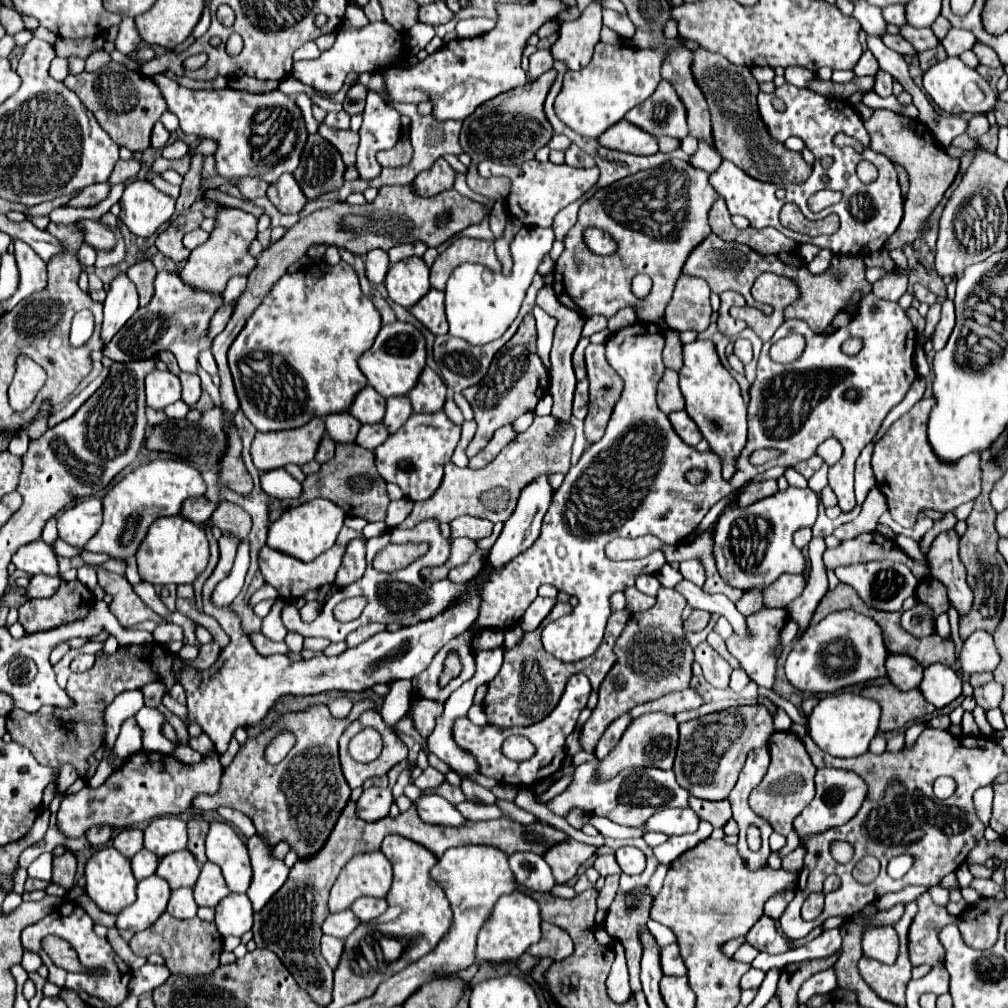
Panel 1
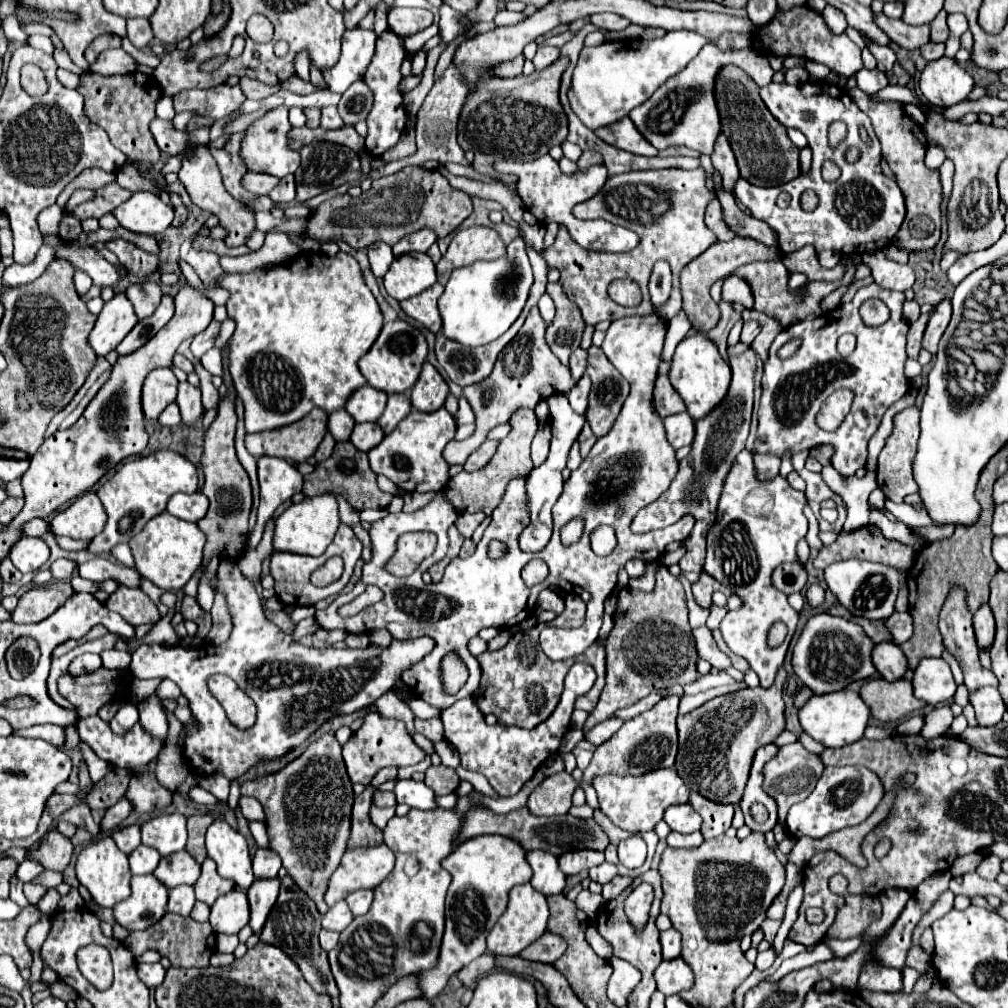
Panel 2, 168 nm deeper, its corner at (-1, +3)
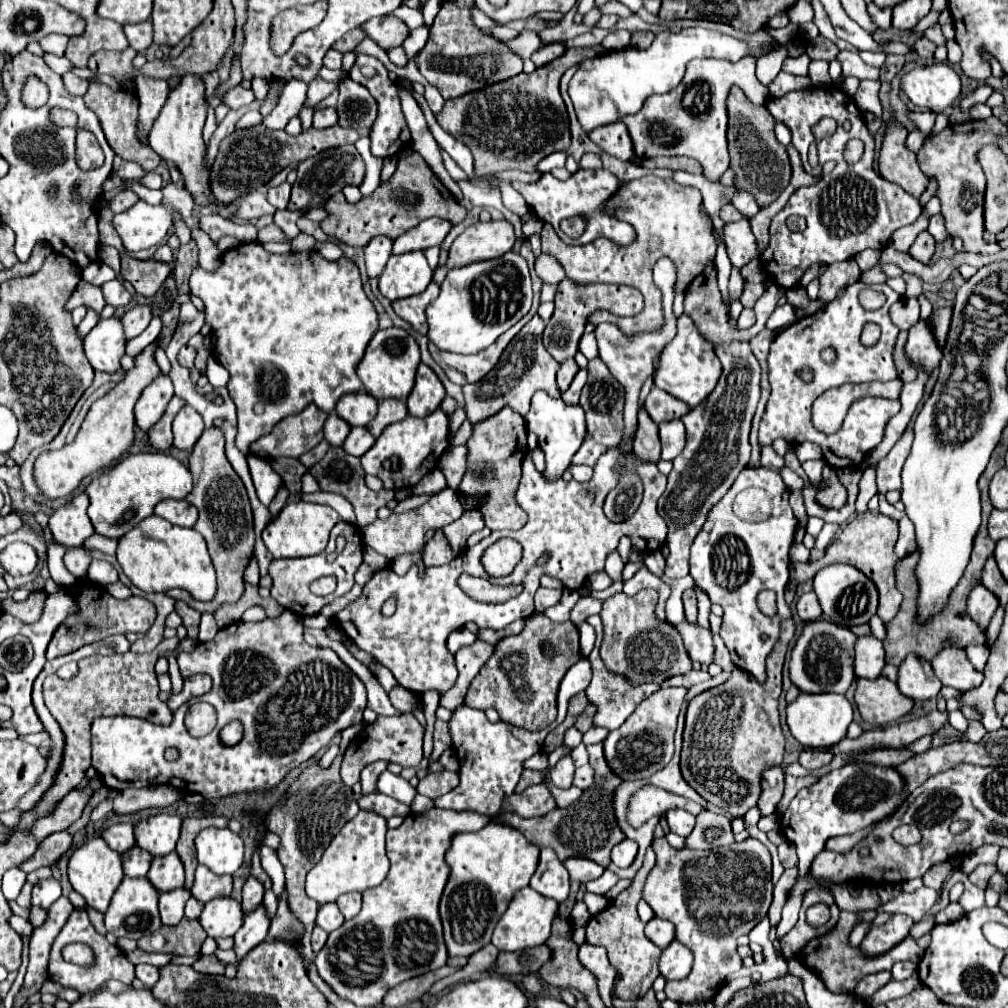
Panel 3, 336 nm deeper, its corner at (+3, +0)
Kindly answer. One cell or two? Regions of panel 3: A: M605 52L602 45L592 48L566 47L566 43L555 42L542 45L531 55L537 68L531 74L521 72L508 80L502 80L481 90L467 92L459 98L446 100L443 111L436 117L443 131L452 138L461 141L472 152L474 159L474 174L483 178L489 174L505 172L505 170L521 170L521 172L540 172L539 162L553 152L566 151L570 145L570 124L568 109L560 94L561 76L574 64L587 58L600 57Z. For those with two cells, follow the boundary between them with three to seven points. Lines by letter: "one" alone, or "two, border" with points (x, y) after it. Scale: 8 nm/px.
A: two, border (566, 47), (560, 55), (537, 68)

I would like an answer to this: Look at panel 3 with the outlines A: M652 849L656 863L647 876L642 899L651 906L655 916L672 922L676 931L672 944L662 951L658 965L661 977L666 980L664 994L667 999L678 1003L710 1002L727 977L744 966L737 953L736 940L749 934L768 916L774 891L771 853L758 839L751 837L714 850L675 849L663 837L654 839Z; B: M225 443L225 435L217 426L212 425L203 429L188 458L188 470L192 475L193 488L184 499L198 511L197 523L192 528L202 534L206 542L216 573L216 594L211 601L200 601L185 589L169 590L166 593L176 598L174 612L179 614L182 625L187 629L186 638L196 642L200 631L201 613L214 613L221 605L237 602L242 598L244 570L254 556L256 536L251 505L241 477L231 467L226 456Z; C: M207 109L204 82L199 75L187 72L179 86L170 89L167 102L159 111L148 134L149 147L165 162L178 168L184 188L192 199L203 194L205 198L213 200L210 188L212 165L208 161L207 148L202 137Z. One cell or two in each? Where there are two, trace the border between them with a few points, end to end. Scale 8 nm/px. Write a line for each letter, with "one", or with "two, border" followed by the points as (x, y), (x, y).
A: two, border (675, 939), (689, 950), (693, 956), (693, 961), (690, 972), (683, 979), (666, 981)
B: two, border (176, 601), (179, 599), (185, 601), (200, 613)
C: one

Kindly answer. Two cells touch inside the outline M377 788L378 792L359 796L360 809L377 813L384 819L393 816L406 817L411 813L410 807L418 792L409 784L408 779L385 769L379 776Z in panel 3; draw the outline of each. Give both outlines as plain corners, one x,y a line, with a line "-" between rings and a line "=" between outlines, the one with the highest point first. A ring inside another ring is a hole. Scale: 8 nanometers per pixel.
385,769
385,772
379,776
377,783
378,792
390,796
398,802
402,802
409,807
413,804
413,798
417,796
417,789
409,784
408,779
404,779
400,775
395,775
=
381,792
359,796
358,804
360,809
377,813
384,819
393,816
406,817
412,811
409,806
402,804
402,802
398,802
398,800
390,798
390,796
386,796

